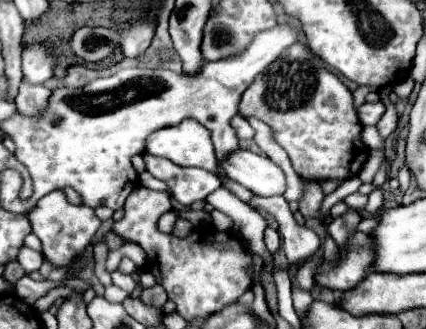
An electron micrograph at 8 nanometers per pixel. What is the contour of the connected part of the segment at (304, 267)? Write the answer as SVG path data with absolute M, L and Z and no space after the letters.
M310 259L306 263L302 263L296 271L296 277L294 277L294 285L298 289L304 289L304 291L310 291L314 287L314 267L320 265L322 259Z

